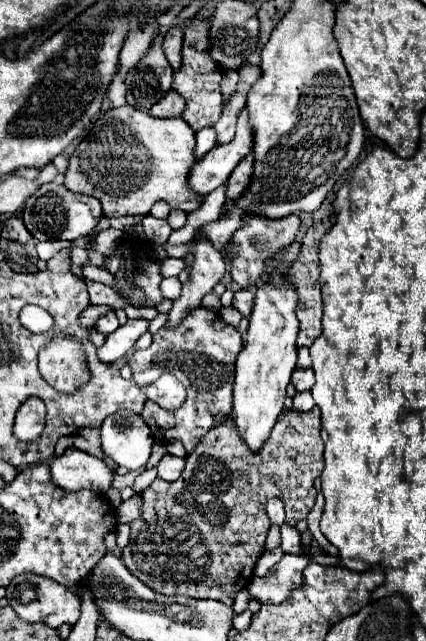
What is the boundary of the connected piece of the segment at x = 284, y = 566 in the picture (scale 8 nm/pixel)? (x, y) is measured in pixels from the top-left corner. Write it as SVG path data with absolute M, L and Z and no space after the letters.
M284 555L266 577L254 577L248 585L252 599L260 603L280 603L286 601L294 589L302 587L302 571L310 563L304 555Z

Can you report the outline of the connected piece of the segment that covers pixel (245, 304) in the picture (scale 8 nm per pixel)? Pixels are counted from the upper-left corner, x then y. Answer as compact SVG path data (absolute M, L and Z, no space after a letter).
M240 289L240 291L234 293L234 301L232 301L232 305L234 305L244 317L250 317L252 303L254 303L254 293L252 293L250 289Z

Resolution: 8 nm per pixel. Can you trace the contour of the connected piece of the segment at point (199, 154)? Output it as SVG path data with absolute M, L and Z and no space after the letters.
M208 127L208 129L202 129L196 133L196 147L194 147L194 155L196 159L202 159L214 145L216 145L216 137L214 137L214 129Z

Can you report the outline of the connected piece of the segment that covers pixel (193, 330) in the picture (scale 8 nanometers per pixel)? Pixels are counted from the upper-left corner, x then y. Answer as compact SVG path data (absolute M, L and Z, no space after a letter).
M198 307L184 319L184 323L176 331L164 327L154 335L148 349L132 353L128 365L132 369L132 379L140 387L148 387L162 375L162 371L170 371L184 383L188 391L184 405L172 413L162 411L156 403L144 405L142 419L152 429L156 441L178 439L184 445L186 453L192 453L202 437L232 413L232 377L234 361L240 349L240 333L232 325L224 323L216 311Z

